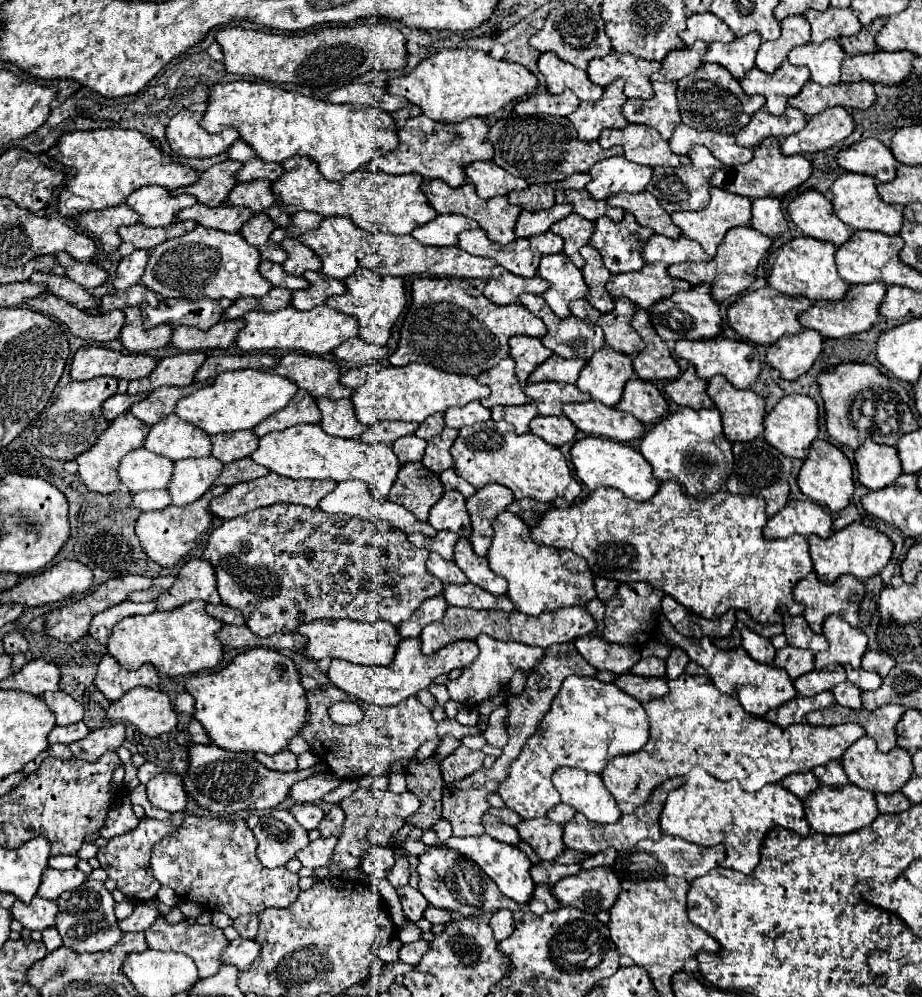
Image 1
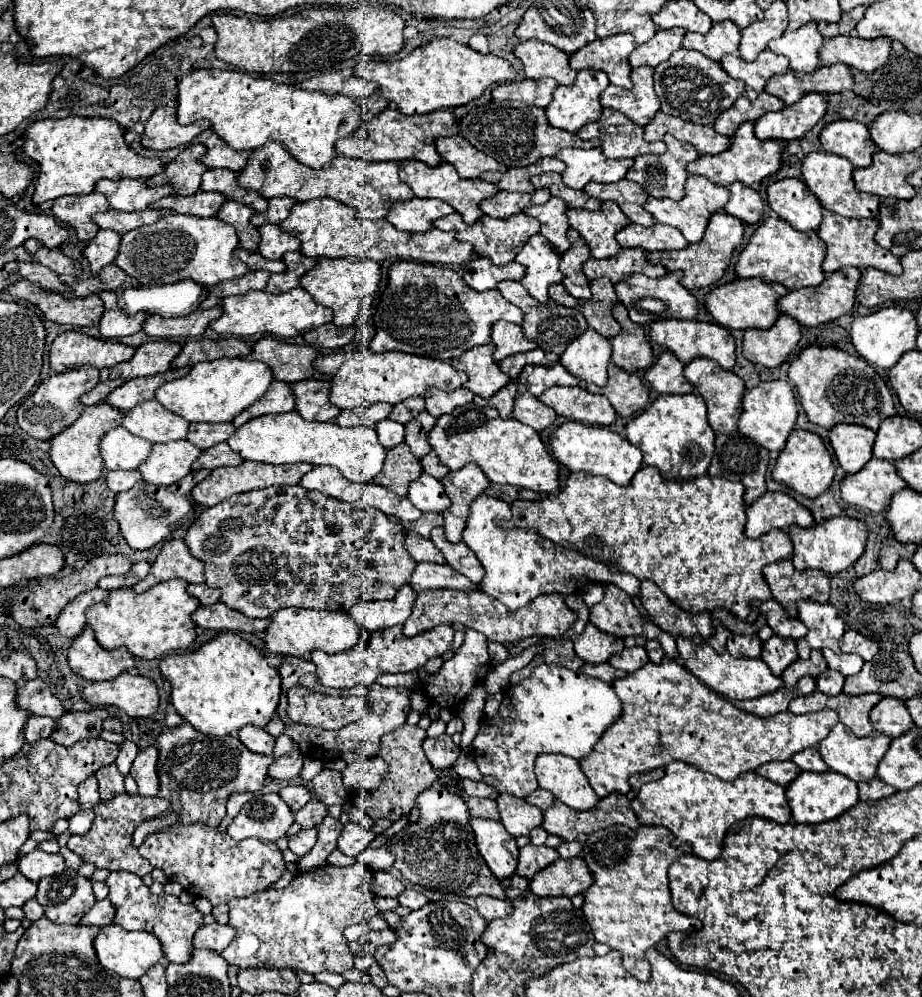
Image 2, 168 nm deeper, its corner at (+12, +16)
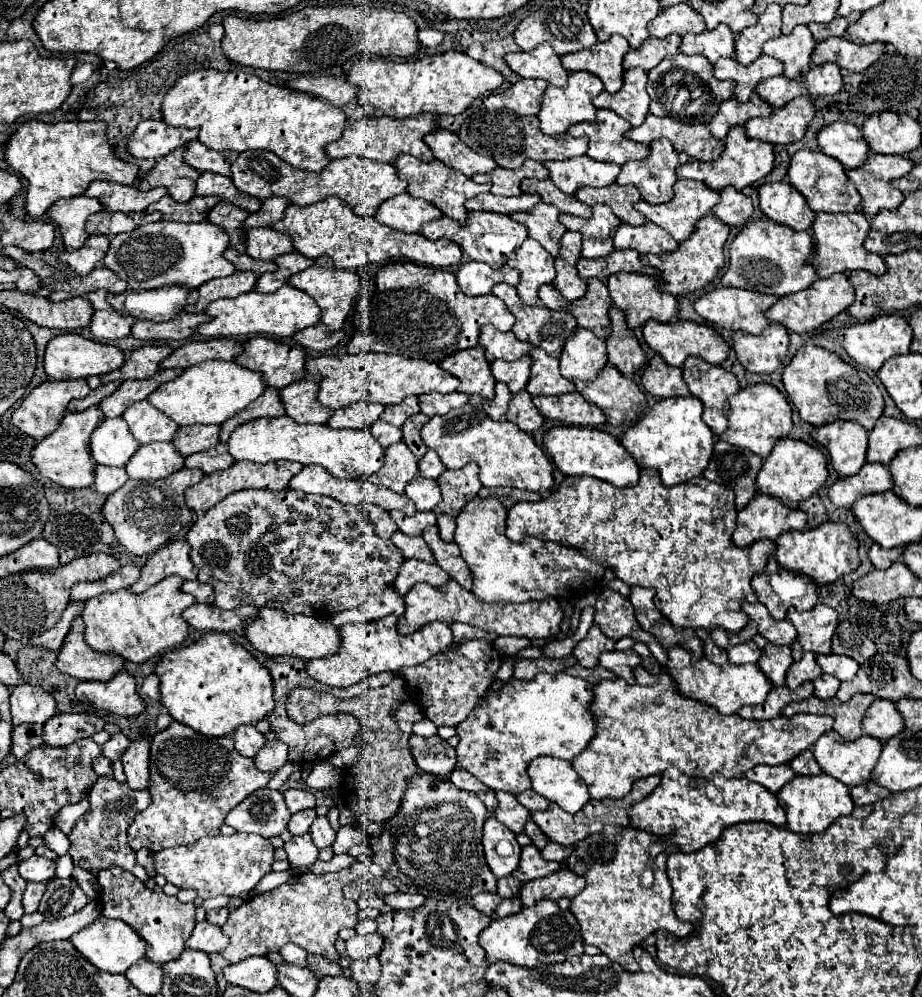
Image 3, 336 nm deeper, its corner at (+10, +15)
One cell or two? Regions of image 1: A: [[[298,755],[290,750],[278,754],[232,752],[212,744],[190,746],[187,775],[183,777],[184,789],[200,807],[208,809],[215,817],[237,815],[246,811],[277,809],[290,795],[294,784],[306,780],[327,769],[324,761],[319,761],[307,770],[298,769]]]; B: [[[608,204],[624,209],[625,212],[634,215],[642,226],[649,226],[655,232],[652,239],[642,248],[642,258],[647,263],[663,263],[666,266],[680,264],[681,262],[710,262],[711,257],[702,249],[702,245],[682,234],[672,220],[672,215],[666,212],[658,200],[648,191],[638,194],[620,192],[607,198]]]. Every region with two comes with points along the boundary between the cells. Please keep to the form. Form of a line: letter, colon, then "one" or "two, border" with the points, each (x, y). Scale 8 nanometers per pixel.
A: two, border (255, 753), (255, 758), (270, 769), (278, 771), (297, 769)
B: two, border (655, 233), (661, 233), (673, 238), (683, 235)

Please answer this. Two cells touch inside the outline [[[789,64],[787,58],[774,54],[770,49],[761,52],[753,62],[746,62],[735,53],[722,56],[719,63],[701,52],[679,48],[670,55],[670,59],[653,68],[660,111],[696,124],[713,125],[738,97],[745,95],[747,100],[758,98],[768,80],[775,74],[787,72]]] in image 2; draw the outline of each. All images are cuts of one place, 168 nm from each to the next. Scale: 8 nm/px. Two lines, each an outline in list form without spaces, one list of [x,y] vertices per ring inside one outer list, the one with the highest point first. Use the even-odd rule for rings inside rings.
[[[679,48],[670,55],[670,59],[653,69],[654,88],[658,95],[660,111],[681,120],[713,125],[722,112],[728,110],[738,97],[745,95],[742,81],[727,76],[719,62],[695,50]]]
[[[765,49],[753,62],[746,62],[740,55],[726,54],[720,60],[720,66],[738,81],[745,85],[745,96],[747,100],[758,98],[764,91],[764,86],[775,74],[783,74],[789,70],[789,60],[774,54],[770,49]]]

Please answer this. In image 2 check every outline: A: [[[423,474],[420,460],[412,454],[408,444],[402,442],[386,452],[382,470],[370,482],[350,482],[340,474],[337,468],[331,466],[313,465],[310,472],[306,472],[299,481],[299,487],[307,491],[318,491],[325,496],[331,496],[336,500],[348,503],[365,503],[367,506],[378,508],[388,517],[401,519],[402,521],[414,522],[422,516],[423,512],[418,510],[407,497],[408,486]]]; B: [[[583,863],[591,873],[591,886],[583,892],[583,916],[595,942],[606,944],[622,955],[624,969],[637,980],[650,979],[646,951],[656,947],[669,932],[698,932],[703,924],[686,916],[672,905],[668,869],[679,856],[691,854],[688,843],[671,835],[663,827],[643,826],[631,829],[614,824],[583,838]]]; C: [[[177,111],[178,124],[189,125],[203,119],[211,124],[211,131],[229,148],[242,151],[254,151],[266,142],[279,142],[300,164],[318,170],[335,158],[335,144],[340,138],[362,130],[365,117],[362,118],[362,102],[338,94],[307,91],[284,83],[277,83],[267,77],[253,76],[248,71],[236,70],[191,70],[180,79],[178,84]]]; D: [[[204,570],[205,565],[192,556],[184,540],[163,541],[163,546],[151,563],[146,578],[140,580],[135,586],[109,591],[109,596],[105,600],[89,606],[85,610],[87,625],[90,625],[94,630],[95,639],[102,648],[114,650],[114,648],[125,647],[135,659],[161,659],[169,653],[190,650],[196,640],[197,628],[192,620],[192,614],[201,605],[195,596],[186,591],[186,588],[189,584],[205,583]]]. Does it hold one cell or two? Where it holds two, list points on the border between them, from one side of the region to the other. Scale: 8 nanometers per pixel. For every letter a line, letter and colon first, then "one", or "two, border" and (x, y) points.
A: two, border (373, 480), (375, 483), (406, 497)
B: one
C: one
D: two, border (188, 584), (180, 577), (172, 577), (157, 582), (141, 593), (137, 593), (131, 586)

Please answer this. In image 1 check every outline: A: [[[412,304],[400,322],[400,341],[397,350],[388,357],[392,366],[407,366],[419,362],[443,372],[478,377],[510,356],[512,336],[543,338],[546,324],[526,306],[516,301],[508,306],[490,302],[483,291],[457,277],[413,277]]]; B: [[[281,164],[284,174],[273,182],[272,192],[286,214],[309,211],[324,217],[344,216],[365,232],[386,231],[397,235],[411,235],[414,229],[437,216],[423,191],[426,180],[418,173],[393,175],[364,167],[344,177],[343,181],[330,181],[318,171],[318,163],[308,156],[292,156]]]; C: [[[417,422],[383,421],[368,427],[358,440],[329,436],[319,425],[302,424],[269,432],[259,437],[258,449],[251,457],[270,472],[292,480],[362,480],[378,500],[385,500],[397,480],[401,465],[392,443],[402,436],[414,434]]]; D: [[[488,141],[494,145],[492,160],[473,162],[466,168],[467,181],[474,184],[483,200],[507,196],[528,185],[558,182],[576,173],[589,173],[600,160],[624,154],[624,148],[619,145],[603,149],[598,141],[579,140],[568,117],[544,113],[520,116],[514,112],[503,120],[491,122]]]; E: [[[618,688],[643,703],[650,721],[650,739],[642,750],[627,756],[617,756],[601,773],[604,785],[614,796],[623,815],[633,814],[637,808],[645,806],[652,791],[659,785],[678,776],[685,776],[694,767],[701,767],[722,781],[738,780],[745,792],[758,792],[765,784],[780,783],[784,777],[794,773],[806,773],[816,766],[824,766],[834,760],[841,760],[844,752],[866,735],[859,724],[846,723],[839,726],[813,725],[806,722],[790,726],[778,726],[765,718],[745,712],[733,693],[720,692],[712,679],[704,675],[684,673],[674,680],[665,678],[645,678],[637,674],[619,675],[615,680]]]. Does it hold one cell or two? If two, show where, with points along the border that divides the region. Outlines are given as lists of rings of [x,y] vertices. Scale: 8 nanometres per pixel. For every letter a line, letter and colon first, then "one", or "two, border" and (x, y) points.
A: one
B: one
C: two, border (359, 439), (365, 442), (384, 442), (390, 445)
D: two, border (490, 161), (516, 176), (523, 177), (528, 184)
E: two, border (669, 679), (667, 682), (668, 690), (663, 696), (643, 703)

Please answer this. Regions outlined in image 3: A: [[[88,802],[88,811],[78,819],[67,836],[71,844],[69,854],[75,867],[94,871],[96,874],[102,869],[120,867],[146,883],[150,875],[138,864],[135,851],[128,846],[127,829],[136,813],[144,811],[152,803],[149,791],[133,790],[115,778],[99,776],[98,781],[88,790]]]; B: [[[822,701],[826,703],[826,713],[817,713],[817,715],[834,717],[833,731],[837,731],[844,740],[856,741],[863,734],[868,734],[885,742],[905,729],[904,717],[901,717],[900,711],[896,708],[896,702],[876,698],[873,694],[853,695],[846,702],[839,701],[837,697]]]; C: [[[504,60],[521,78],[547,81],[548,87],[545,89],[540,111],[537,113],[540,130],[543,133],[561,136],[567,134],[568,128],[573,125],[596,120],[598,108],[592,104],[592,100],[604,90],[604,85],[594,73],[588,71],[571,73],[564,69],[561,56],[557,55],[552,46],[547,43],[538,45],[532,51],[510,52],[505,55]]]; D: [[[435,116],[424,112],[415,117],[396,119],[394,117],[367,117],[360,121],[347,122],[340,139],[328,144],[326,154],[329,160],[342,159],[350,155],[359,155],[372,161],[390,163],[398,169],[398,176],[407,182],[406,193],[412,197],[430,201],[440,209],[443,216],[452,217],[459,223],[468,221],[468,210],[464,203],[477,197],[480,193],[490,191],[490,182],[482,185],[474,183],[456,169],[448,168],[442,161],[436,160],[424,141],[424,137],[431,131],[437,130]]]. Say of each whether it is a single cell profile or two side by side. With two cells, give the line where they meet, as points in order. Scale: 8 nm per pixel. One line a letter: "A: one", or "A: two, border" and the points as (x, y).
A: one
B: two, border (876, 700), (863, 713), (863, 733)
C: two, border (571, 73), (563, 86), (548, 84)
D: two, border (434, 160), (424, 161), (411, 154), (403, 153), (395, 160), (395, 164)

